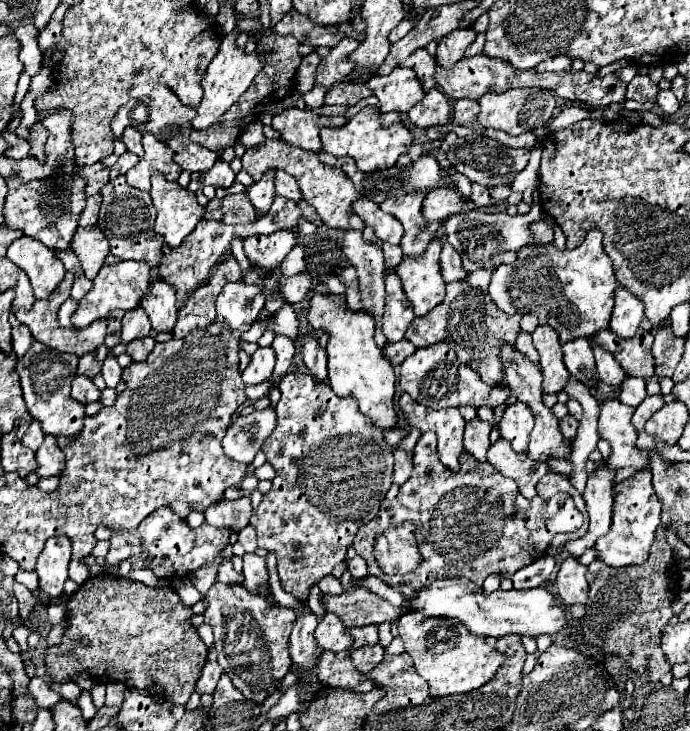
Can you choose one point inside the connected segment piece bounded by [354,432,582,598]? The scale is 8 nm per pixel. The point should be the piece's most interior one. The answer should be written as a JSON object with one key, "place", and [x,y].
{"place":[472,523]}

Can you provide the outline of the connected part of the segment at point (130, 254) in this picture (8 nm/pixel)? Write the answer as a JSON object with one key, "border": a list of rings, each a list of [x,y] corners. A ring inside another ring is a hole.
{"border":[[[118,176],[116,180],[110,180],[104,186],[102,198],[104,202],[100,208],[98,228],[104,230],[104,234],[108,234],[110,244],[118,244],[118,250],[114,254],[120,258],[126,256],[126,260],[146,260],[148,264],[160,264],[164,240],[154,234],[156,210],[150,200],[150,194],[128,186],[126,178]]]}

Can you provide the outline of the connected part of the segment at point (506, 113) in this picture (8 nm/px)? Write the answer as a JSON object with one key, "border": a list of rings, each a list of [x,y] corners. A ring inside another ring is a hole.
{"border":[[[520,88],[520,90],[506,90],[500,94],[488,92],[478,100],[478,104],[480,104],[480,114],[476,120],[482,128],[496,128],[510,136],[520,136],[524,132],[532,132],[532,130],[544,126],[544,122],[550,120],[552,112],[556,108],[556,98],[550,90]]]}

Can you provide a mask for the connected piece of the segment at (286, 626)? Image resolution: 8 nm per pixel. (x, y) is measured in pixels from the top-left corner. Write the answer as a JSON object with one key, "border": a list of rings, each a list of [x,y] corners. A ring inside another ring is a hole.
{"border":[[[216,582],[206,598],[208,608],[204,622],[214,630],[214,644],[218,652],[218,664],[232,684],[244,694],[244,698],[262,704],[272,692],[276,692],[292,666],[288,654],[288,638],[296,622],[296,612],[282,606],[272,606],[258,594],[248,594],[242,584]]]}

